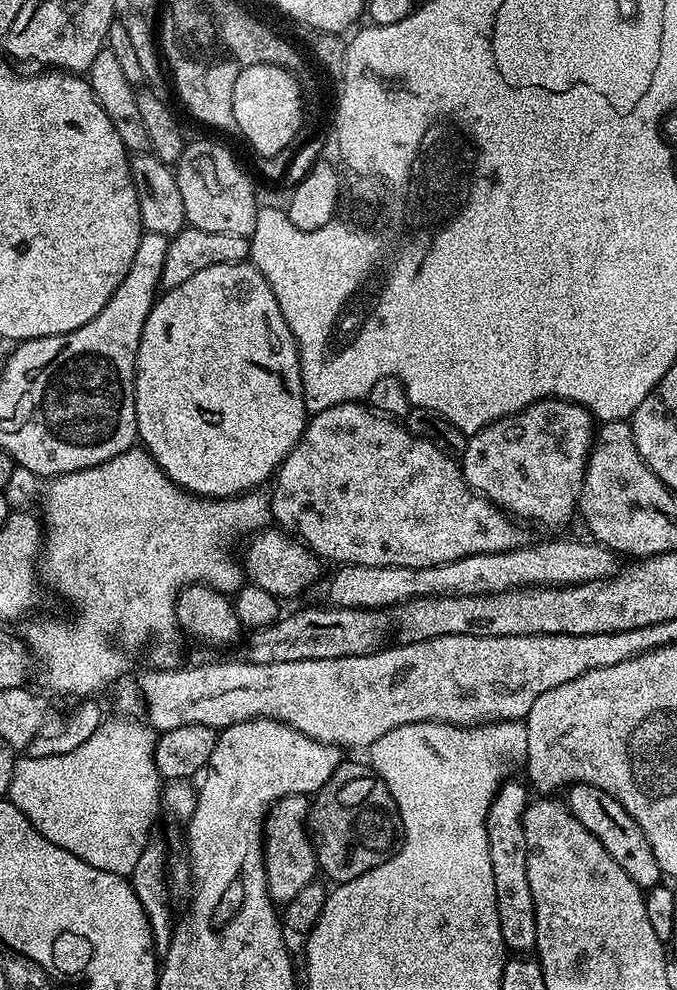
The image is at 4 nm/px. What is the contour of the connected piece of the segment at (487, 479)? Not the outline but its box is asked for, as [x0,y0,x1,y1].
[462,400,593,528]

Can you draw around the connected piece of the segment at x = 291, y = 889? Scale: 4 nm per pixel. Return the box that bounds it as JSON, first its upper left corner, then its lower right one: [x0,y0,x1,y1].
[264,796,318,906]

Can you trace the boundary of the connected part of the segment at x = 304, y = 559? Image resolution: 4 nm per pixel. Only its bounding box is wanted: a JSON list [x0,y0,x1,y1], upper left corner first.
[242,526,322,598]

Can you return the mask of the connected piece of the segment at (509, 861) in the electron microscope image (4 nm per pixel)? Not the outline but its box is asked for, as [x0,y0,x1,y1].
[484,779,538,954]

